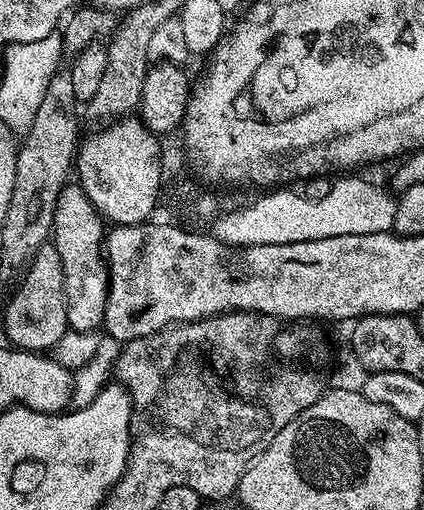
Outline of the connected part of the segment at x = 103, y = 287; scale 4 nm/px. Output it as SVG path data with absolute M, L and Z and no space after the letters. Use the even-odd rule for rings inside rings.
M69 184L57 196L53 213L51 241L63 263L63 296L70 330L97 332L105 320L105 304L109 291L109 271L103 261L103 243L107 223L87 200L80 185Z

